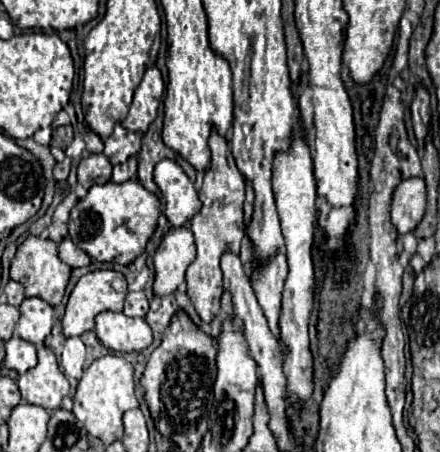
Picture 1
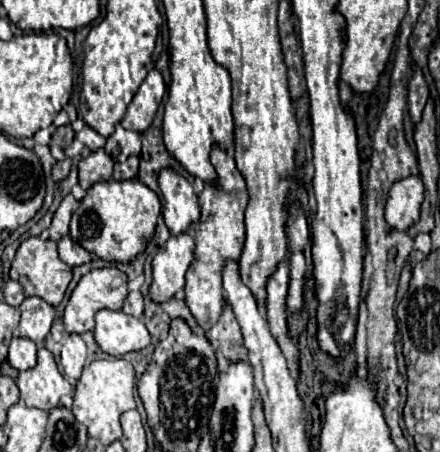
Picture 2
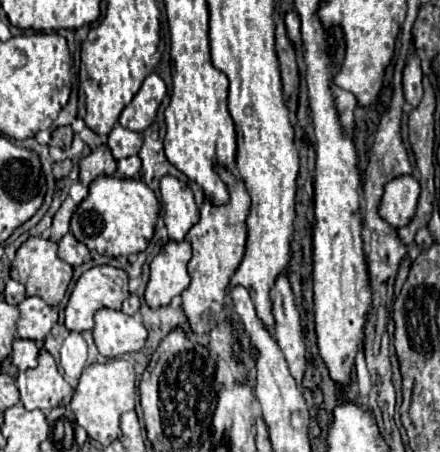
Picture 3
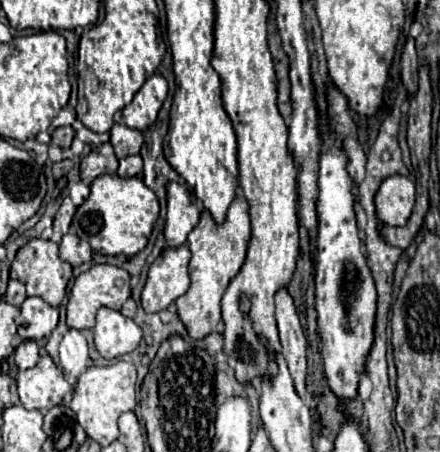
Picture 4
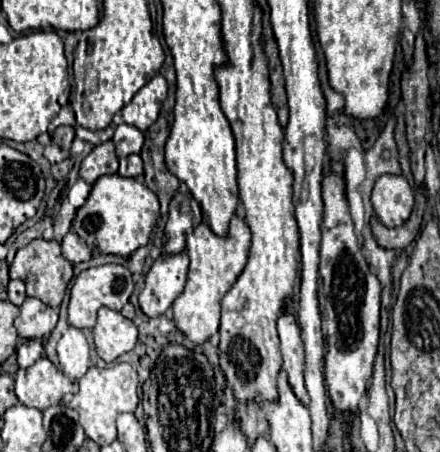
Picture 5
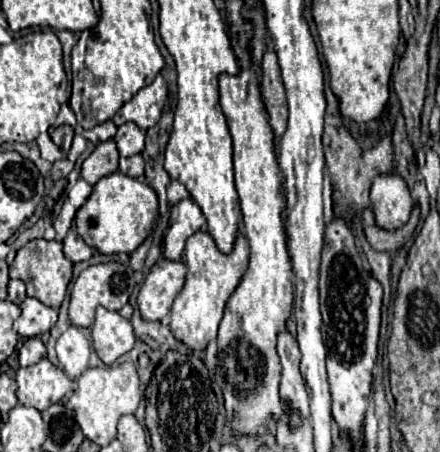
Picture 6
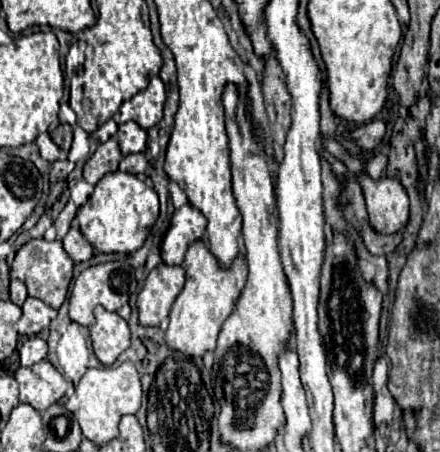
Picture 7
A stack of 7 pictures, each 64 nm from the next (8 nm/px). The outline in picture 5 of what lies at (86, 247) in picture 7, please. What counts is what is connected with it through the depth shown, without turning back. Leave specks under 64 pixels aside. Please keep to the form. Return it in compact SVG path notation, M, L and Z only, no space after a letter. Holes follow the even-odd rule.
M70 230L64 240L62 240L62 254L66 260L78 264L78 262L86 262L90 260L92 252L88 248L88 244L84 240L80 240L80 236L76 236L74 230Z

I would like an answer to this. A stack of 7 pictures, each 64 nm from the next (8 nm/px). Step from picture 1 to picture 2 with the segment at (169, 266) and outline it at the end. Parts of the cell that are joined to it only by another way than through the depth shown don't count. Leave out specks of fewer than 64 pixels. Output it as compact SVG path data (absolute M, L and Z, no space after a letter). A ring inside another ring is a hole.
M188 234L170 236L152 260L150 300L160 304L174 298L186 284L186 270L194 258L194 240Z

